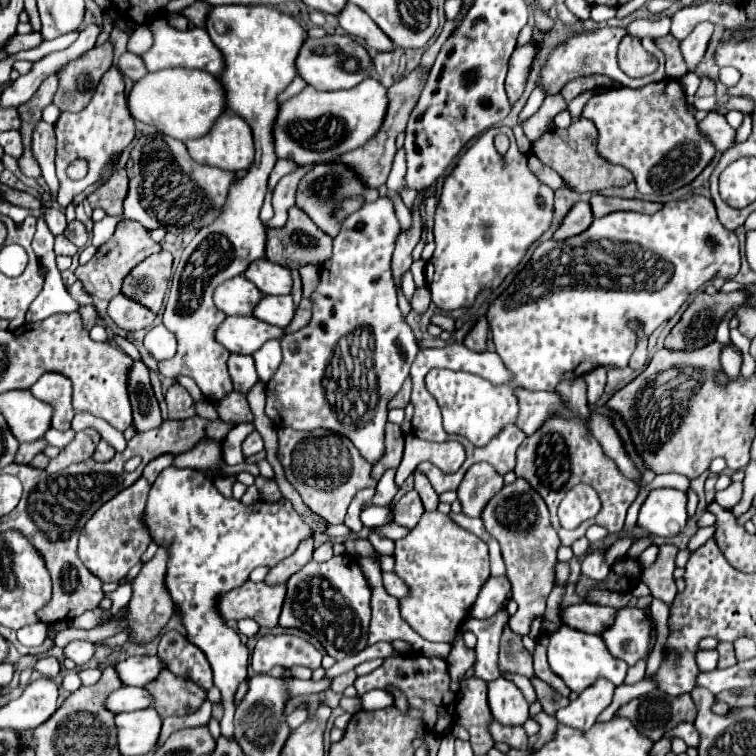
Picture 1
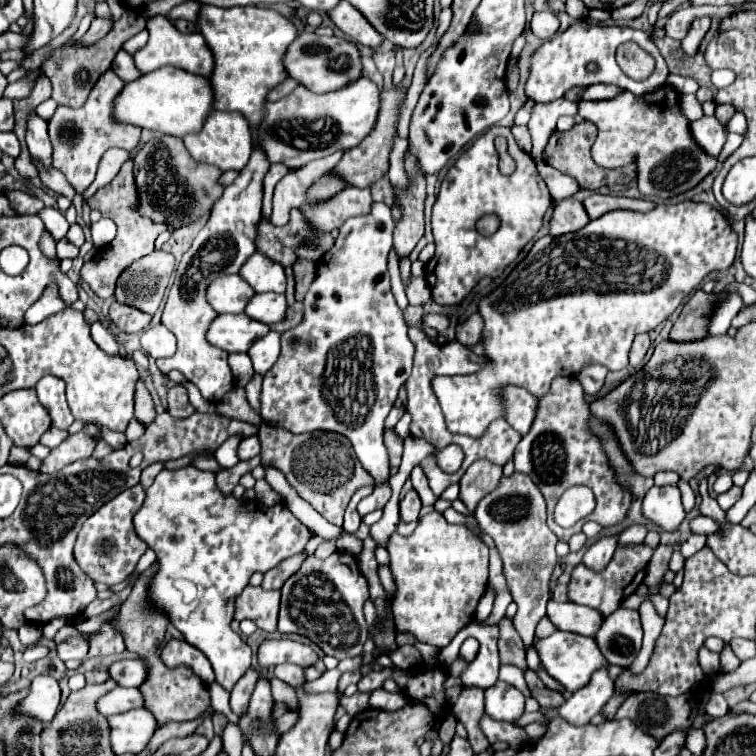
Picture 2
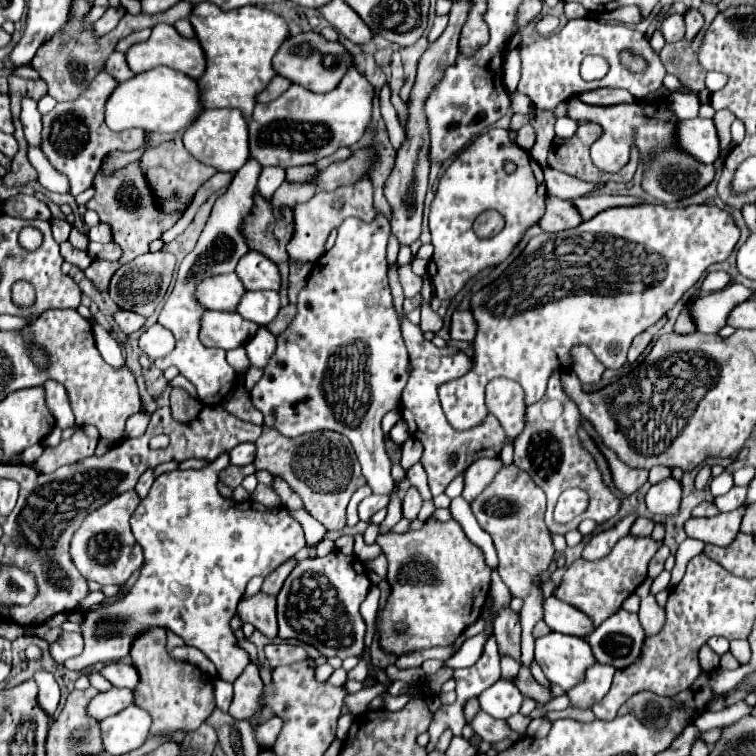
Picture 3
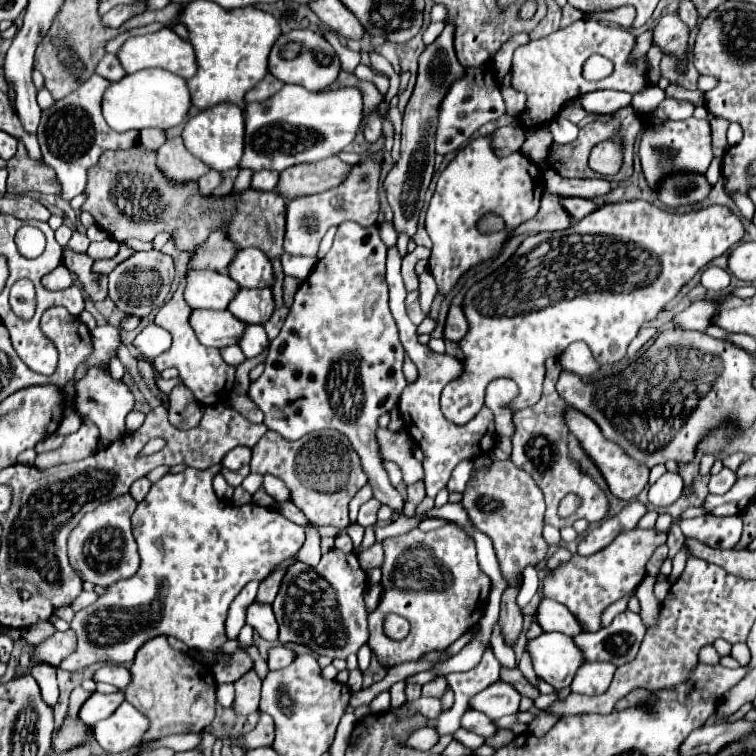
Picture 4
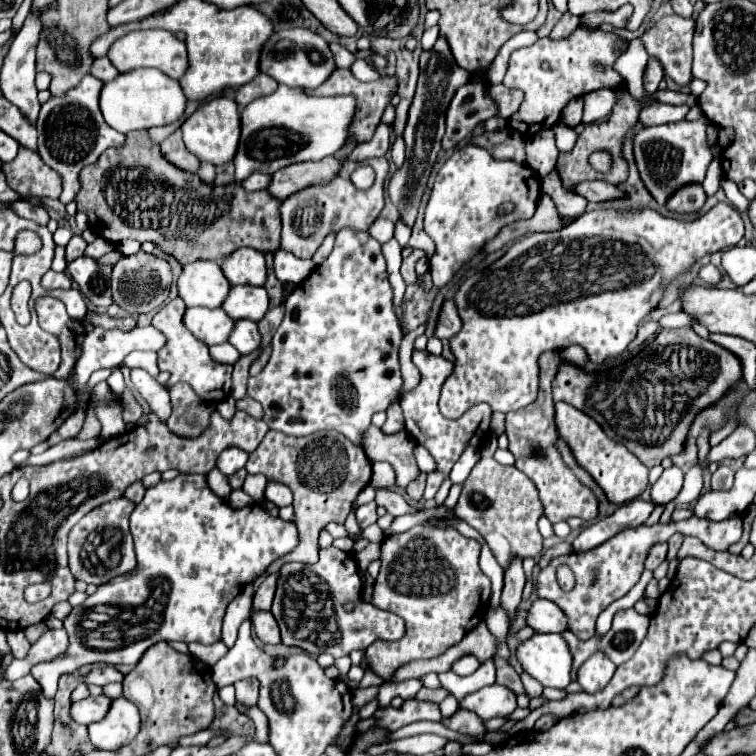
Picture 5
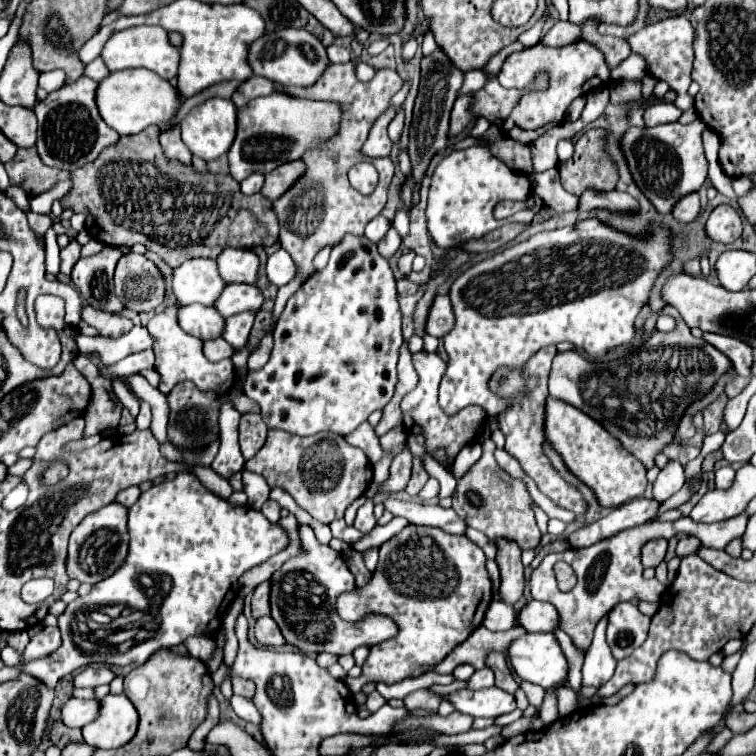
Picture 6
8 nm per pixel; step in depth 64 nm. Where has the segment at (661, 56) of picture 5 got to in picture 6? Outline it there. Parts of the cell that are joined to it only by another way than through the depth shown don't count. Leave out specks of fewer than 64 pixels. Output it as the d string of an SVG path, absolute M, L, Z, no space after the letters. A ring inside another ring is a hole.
M686 16L678 18L668 18L656 24L644 26L640 32L628 36L628 44L634 54L640 54L646 60L648 74L652 74L658 80L664 80L670 84L672 90L676 90L677 97L674 105L686 111L694 106L694 98L687 91L690 86L690 70L692 70L692 60L694 60L694 50L692 50L692 40L694 40L694 30L688 24Z

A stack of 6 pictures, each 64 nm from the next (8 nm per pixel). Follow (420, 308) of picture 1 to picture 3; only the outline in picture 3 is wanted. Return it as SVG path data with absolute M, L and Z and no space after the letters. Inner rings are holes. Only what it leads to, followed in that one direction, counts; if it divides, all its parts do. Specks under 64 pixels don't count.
M412 262L400 266L400 282L404 286L406 298L412 298L412 296L420 294L420 290L422 290L422 278L412 272Z

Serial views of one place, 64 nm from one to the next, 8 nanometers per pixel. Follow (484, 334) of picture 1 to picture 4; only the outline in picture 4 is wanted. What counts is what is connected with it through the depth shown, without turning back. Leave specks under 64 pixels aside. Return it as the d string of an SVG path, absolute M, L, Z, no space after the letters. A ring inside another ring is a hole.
M450 304L450 310L446 316L446 326L444 326L444 338L456 342L456 340L460 340L460 336L466 334L466 330L468 330L468 322L462 314L462 308Z

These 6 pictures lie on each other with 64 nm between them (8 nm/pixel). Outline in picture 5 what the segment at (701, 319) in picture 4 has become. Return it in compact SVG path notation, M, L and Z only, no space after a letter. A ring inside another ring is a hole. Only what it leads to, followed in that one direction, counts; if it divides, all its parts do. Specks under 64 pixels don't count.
M676 312L676 314L666 314L660 318L660 328L682 328L682 326L694 326L696 322L684 314L684 312Z

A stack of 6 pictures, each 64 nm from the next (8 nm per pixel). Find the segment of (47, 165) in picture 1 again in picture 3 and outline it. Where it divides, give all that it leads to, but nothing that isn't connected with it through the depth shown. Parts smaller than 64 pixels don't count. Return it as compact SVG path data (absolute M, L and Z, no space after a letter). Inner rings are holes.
M22 98L22 112L20 112L20 122L26 134L26 140L30 146L40 146L40 134L42 134L42 122L40 122L40 112L36 108L36 100L32 98Z

